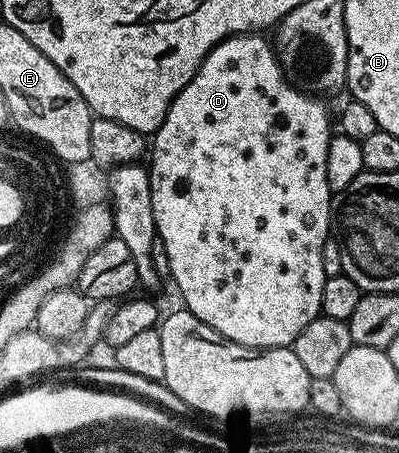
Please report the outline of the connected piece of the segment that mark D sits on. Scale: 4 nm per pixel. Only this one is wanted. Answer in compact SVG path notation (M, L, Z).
M261 33L256 34L238 34L234 38L225 38L224 41L216 48L212 48L212 52L208 52L208 56L200 64L200 68L196 72L196 76L192 76L192 80L183 90L176 96L176 100L172 100L172 104L168 108L168 116L164 116L164 124L160 124L160 128L154 131L152 135L152 145L148 150L148 169L150 172L150 187L152 188L152 216L156 220L156 228L158 233L156 238L163 241L167 245L168 264L171 265L169 277L178 285L178 290L182 293L181 305L185 309L192 311L197 318L204 320L204 324L208 324L216 332L220 332L220 336L224 336L228 340L232 340L236 344L244 344L252 346L258 350L270 350L273 346L293 347L296 336L300 336L300 332L304 332L304 328L308 324L312 324L314 318L322 314L322 305L320 304L320 296L324 296L324 284L326 283L326 273L324 272L324 260L322 253L324 252L324 244L326 239L332 234L332 191L328 184L328 144L332 137L332 110L322 103L317 97L311 96L305 90L299 90L285 74L282 73L282 64L278 60L275 47Z

